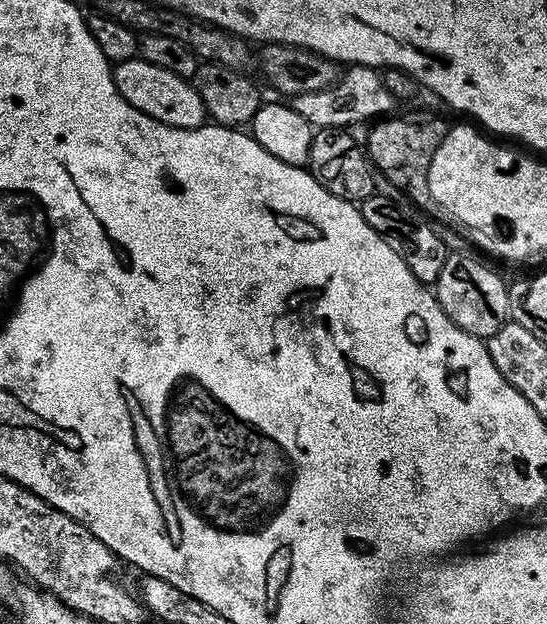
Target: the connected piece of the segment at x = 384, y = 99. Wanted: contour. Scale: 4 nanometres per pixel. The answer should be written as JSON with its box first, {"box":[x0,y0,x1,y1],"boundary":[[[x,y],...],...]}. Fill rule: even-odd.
{"box":[291,64,398,130],"boundary":[[[354,64],[344,69],[343,75],[336,84],[332,84],[327,90],[315,90],[311,94],[299,94],[292,97],[291,106],[314,129],[340,128],[342,130],[352,129],[352,124],[365,124],[376,122],[388,117],[393,107],[398,107],[397,101],[387,90],[384,75],[376,68],[368,68],[362,64]]]}

